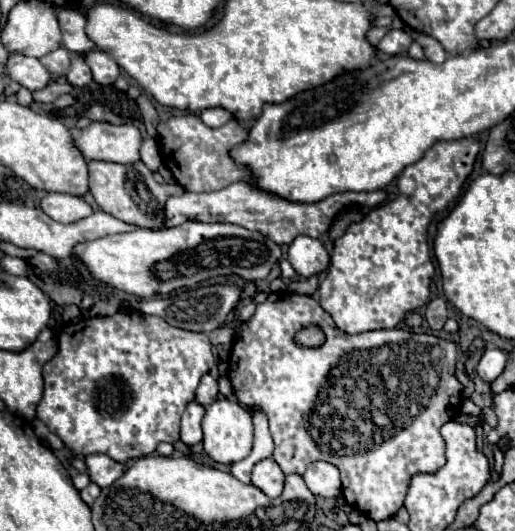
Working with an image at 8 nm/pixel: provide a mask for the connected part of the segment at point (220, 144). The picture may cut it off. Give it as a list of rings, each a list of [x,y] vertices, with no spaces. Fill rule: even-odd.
[[[197,114],[169,118],[157,126],[161,156],[165,166],[173,172],[175,180],[189,192],[213,192],[221,190],[233,182],[253,180],[249,168],[239,166],[231,156],[231,148],[243,144],[249,138],[249,130],[239,124],[237,118],[231,118],[229,124],[221,128],[209,128]]]

